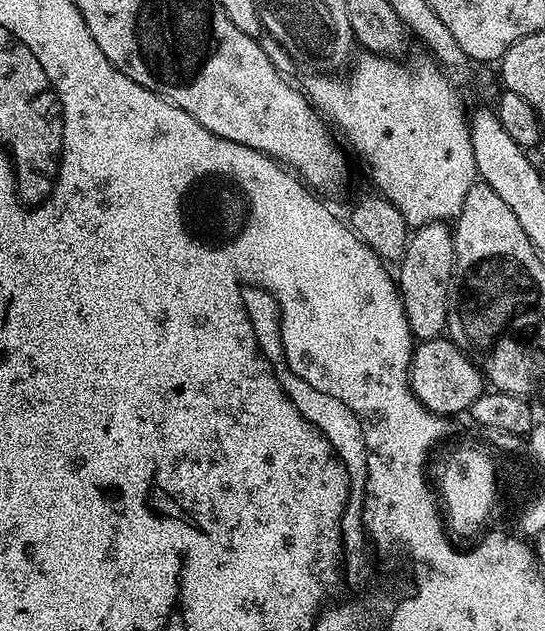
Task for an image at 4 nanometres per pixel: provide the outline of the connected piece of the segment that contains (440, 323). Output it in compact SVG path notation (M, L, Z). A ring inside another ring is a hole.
M433 221L413 230L398 267L396 284L404 303L404 315L408 319L411 335L418 341L443 336L446 333L446 316L450 310L450 294L454 284L454 235L451 226Z

